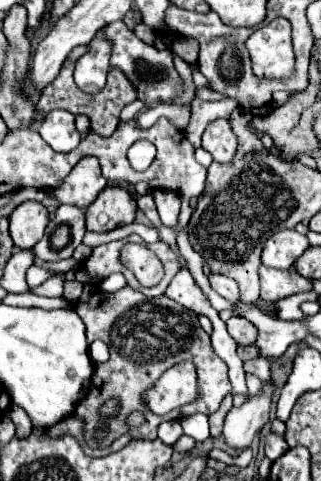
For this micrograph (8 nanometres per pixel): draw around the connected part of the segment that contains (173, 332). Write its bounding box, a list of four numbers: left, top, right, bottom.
[76,286,232,448]

